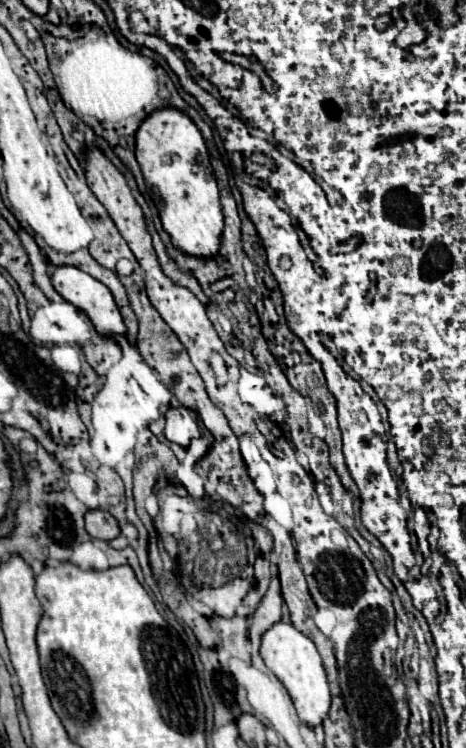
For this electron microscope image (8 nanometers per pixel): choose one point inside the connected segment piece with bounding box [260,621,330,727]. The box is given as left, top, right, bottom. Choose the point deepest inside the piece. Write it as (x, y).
(290, 655)

